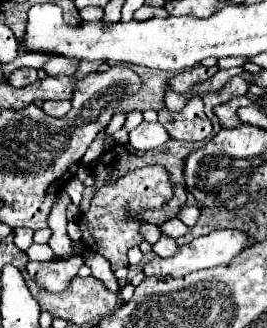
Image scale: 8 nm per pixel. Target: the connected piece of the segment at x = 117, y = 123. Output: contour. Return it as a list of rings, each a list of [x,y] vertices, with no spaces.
[[[117,111],[115,115],[113,115],[113,119],[111,119],[111,123],[107,125],[107,141],[105,141],[105,151],[107,151],[107,147],[113,147],[113,133],[117,131],[117,129],[121,129],[123,127],[123,123],[125,123],[125,113],[121,113],[121,111]]]

